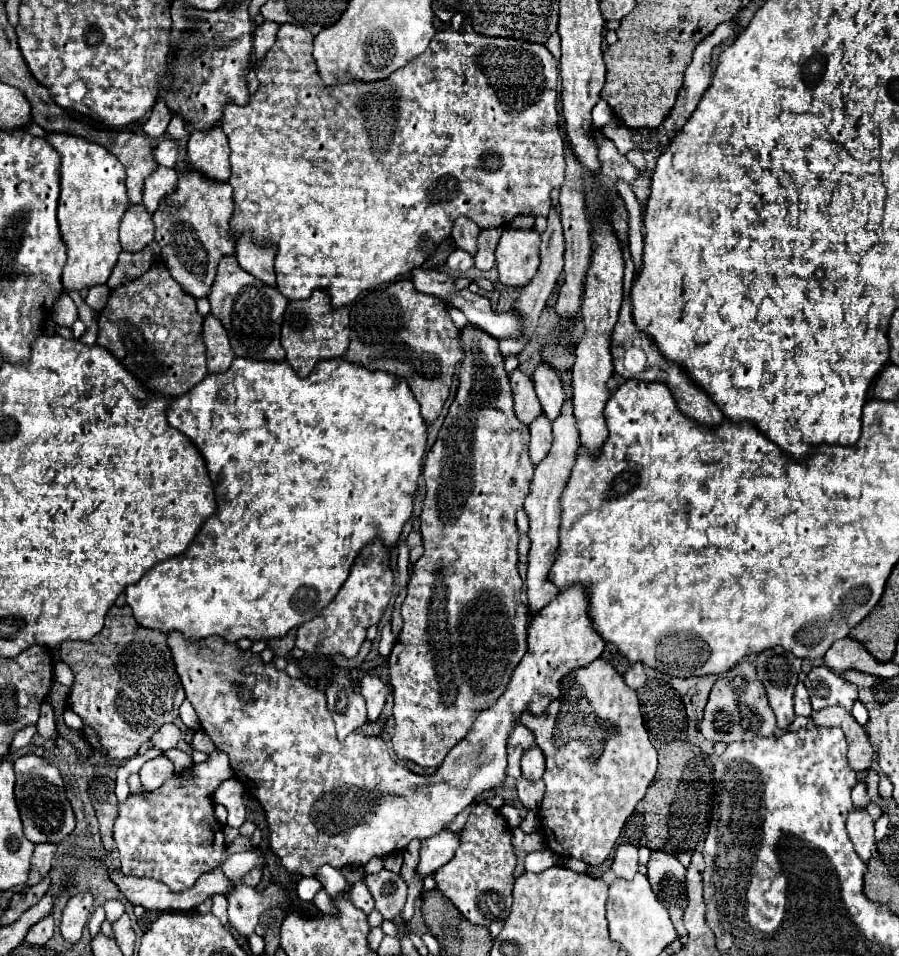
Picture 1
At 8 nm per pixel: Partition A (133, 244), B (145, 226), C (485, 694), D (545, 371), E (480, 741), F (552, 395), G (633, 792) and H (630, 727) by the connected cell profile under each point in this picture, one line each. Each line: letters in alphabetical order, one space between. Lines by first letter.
A B
C
D F
E
G H

